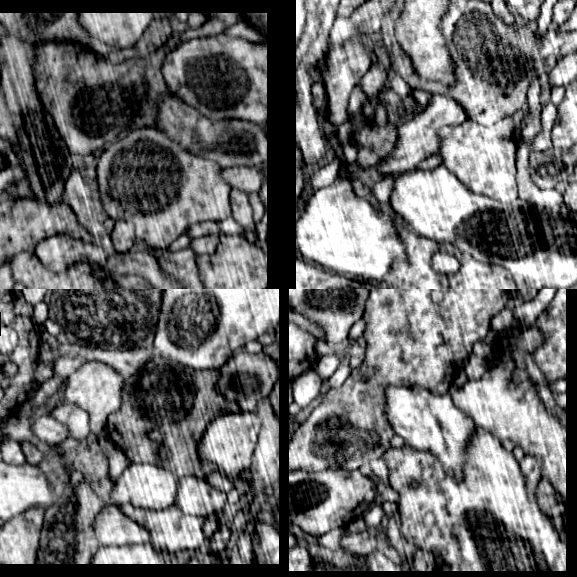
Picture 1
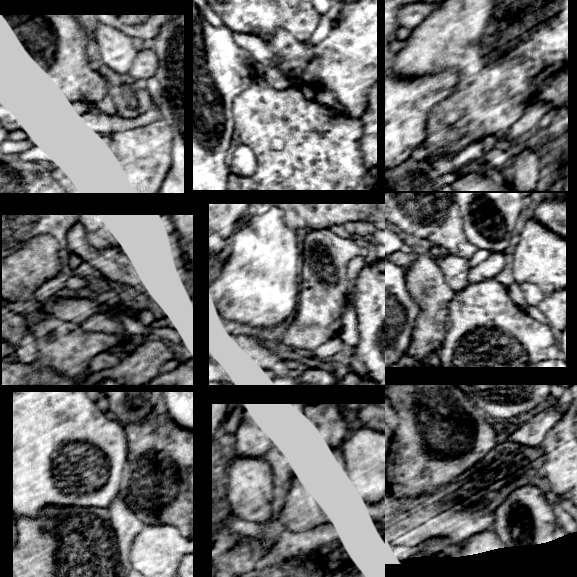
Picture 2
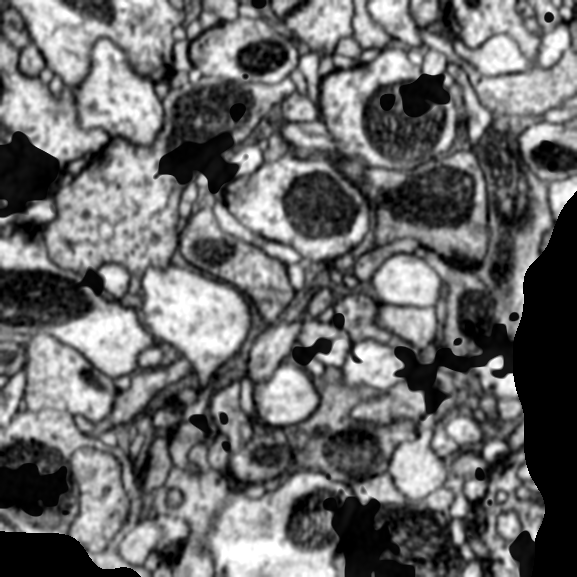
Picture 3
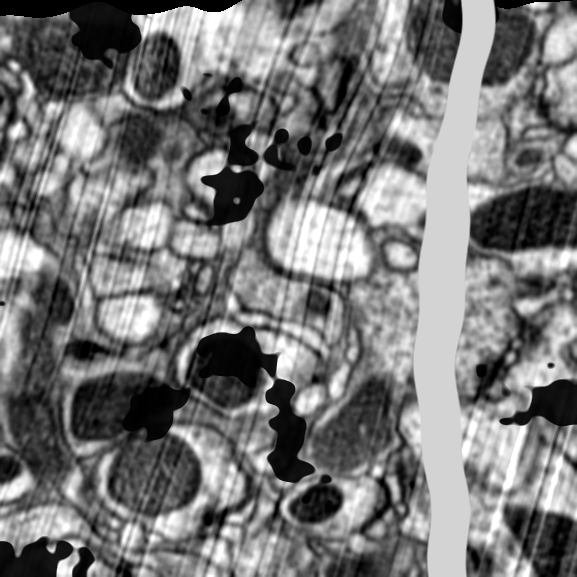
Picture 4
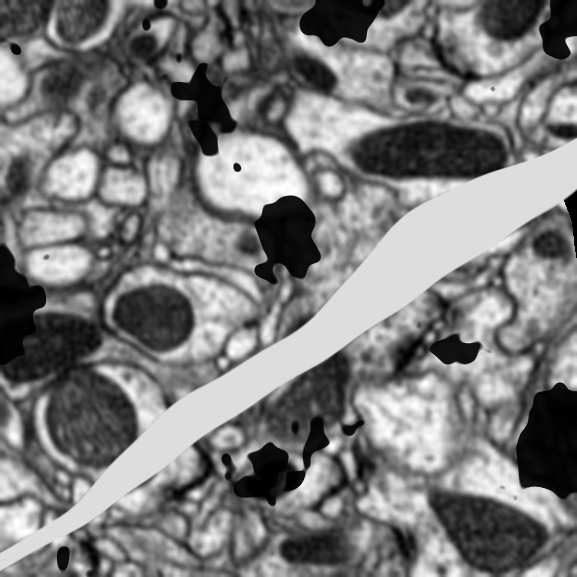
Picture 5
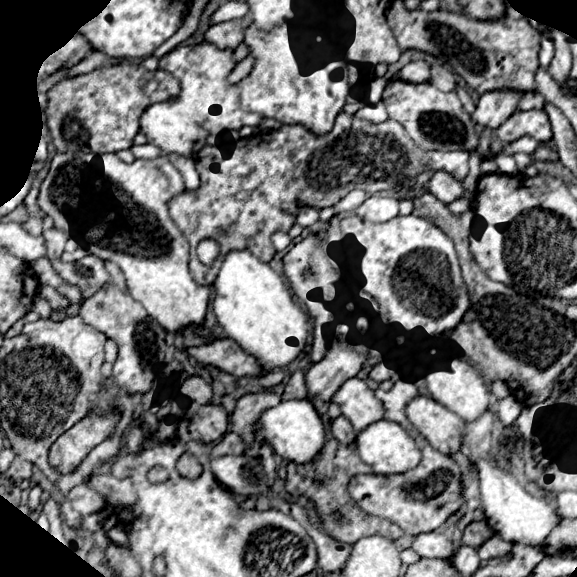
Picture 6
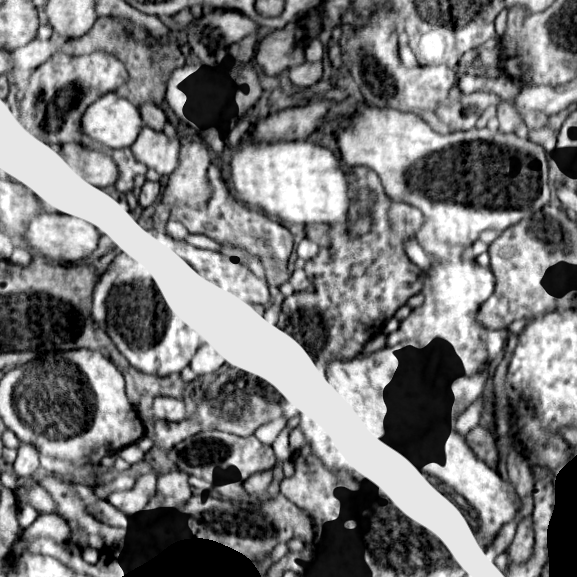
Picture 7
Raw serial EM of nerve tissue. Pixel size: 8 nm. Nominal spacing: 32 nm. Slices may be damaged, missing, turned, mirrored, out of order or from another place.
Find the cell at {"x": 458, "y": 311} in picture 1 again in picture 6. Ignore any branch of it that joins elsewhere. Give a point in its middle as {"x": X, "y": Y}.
{"x": 277, "y": 169}

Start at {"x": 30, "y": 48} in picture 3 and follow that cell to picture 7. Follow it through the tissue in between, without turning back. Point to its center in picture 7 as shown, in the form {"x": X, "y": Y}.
{"x": 470, "y": 387}

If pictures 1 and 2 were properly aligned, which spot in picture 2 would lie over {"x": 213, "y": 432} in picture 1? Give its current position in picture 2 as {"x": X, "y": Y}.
{"x": 186, "y": 423}

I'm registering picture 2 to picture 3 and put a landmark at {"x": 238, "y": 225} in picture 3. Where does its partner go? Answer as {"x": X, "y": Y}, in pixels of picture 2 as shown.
{"x": 355, "y": 279}

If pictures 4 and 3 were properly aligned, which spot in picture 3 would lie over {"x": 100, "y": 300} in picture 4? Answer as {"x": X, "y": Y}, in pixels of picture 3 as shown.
{"x": 430, "y": 304}

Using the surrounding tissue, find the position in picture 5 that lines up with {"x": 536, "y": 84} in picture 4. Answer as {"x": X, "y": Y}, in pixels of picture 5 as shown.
{"x": 426, "y": 25}

